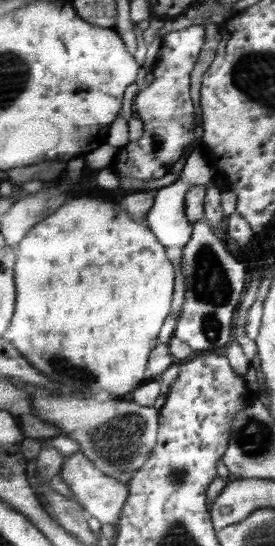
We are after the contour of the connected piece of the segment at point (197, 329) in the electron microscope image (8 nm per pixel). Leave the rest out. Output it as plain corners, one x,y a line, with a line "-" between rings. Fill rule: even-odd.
199,219
192,226
192,239
182,250
182,275
186,283
185,299
174,329
173,337
187,343
194,352
214,353
223,351
230,343
230,321
240,305
246,285
246,267
238,263
214,235
206,219

